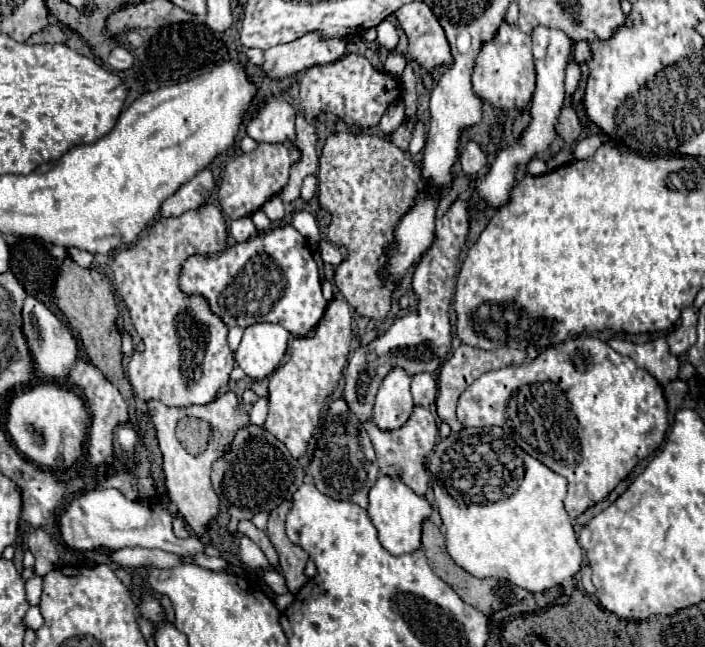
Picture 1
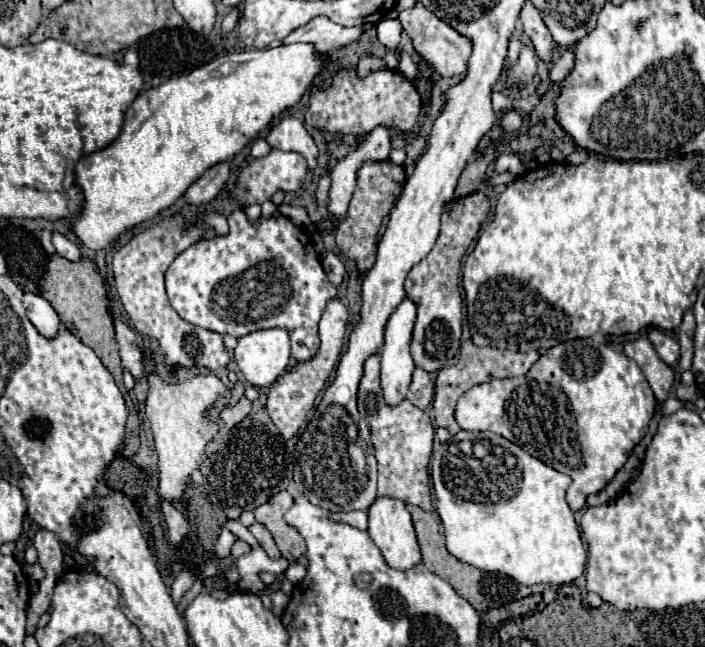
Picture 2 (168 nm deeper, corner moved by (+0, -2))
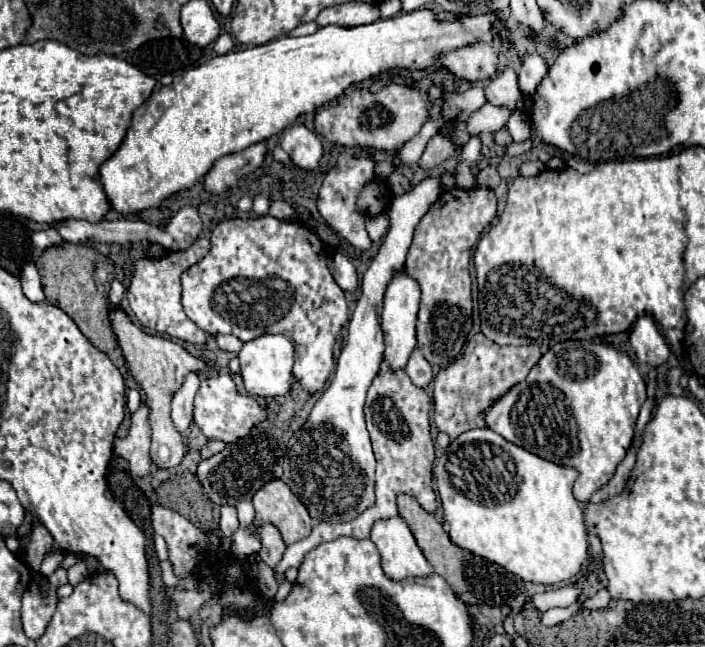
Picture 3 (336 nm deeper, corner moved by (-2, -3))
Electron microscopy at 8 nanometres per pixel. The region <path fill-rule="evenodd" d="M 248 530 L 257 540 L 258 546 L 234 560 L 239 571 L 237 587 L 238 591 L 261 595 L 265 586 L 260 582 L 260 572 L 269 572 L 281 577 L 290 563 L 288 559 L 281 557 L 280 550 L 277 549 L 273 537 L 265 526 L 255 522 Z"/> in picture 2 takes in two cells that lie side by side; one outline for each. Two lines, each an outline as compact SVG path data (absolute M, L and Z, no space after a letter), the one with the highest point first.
M255 522L255 524L248 527L248 530L251 534L253 534L254 538L258 542L258 545L265 550L265 553L268 554L269 558L273 560L279 560L279 558L281 558L280 550L277 549L273 537L271 537L270 532L267 531L265 526Z
M260 545L252 548L248 554L241 555L234 562L239 571L238 591L252 592L252 594L258 595L264 593L265 589L259 579L260 572L269 572L281 577L290 565L286 558L281 557L279 560L269 558Z

